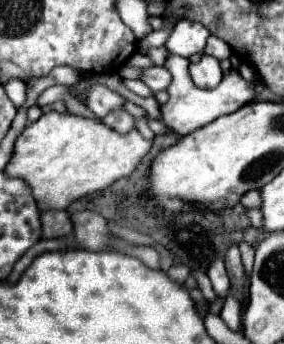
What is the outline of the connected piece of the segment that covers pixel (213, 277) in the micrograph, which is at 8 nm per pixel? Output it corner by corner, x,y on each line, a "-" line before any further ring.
216,258
209,263
207,275
217,296
226,297
230,289
230,280
221,258

